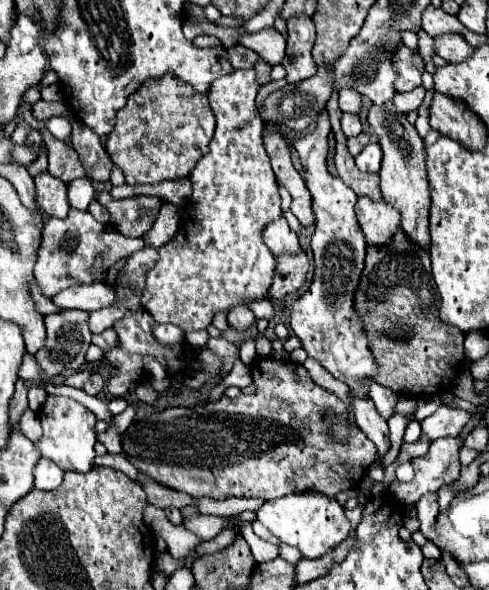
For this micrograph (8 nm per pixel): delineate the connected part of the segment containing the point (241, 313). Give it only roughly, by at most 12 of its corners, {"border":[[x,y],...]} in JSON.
{"border":[[233,306],[227,320],[237,330],[253,324],[255,316],[247,306]]}

